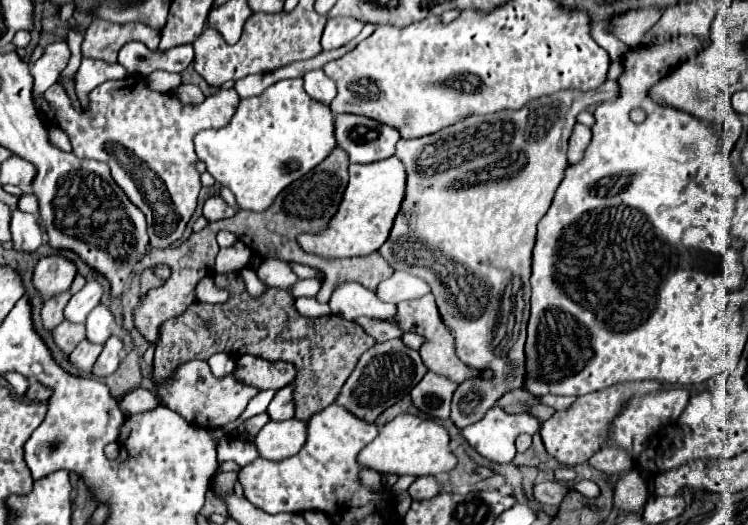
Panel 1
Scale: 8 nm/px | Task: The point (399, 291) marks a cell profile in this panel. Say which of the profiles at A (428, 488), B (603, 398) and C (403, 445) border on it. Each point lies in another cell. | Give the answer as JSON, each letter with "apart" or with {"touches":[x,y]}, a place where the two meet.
{"A":"apart","B":"apart","C":"apart"}

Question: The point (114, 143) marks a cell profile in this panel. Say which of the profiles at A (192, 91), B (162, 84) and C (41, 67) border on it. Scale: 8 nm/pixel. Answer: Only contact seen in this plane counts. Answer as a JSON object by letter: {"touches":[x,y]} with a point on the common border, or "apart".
{"A":{"touches":[186,103]},"B":{"touches":[155,90]},"C":{"touches":[48,88]}}

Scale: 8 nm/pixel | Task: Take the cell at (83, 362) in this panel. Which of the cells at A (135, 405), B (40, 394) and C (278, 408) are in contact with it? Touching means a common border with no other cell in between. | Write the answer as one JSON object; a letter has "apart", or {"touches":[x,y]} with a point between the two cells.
{"A":"apart","B":"apart","C":"apart"}

